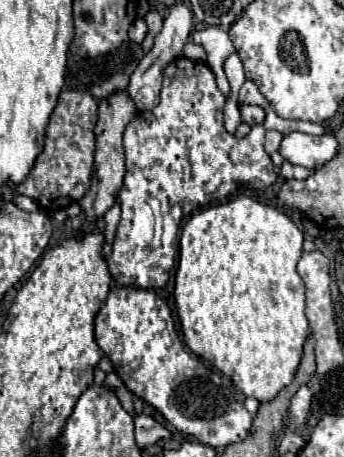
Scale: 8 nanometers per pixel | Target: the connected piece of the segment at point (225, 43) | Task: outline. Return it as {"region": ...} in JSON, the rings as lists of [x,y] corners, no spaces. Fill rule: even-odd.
{"region":[[[208,26],[202,32],[196,32],[194,30],[192,32],[192,40],[206,50],[206,62],[210,64],[210,68],[216,74],[218,88],[228,96],[230,86],[228,86],[228,80],[226,80],[226,74],[224,74],[224,60],[234,52],[232,40],[218,26]]]}

